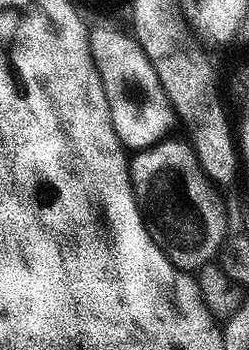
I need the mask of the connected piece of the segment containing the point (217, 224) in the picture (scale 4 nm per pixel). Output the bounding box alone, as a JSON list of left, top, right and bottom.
[130,139,227,270]

